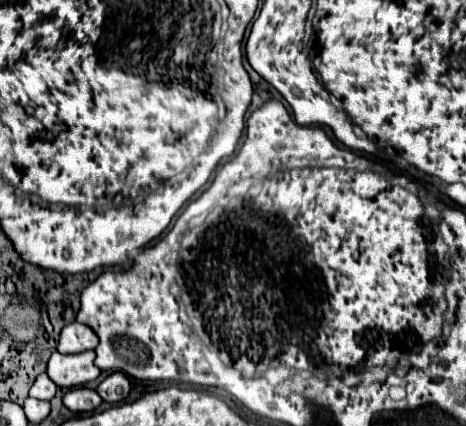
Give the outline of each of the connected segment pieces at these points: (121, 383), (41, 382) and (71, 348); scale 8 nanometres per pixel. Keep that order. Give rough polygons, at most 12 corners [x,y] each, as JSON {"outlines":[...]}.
{"outlines":[[[113,372],[97,386],[99,396],[117,404],[129,396],[131,380]],[[39,374],[29,396],[49,402],[57,392],[47,374]],[[79,322],[67,324],[59,352],[95,350],[97,334]]]}

